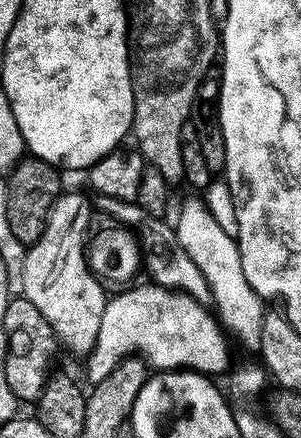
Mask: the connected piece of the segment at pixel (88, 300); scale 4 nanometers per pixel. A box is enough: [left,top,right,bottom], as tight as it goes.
[19,192,107,354]

